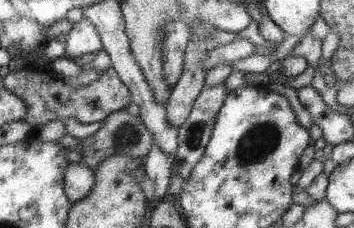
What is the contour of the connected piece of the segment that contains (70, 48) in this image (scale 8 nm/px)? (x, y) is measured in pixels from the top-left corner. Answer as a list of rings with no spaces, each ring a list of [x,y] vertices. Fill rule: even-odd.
[[[86,18],[80,20],[79,23],[73,23],[63,44],[67,53],[66,58],[74,61],[88,59],[102,49],[97,27]]]

